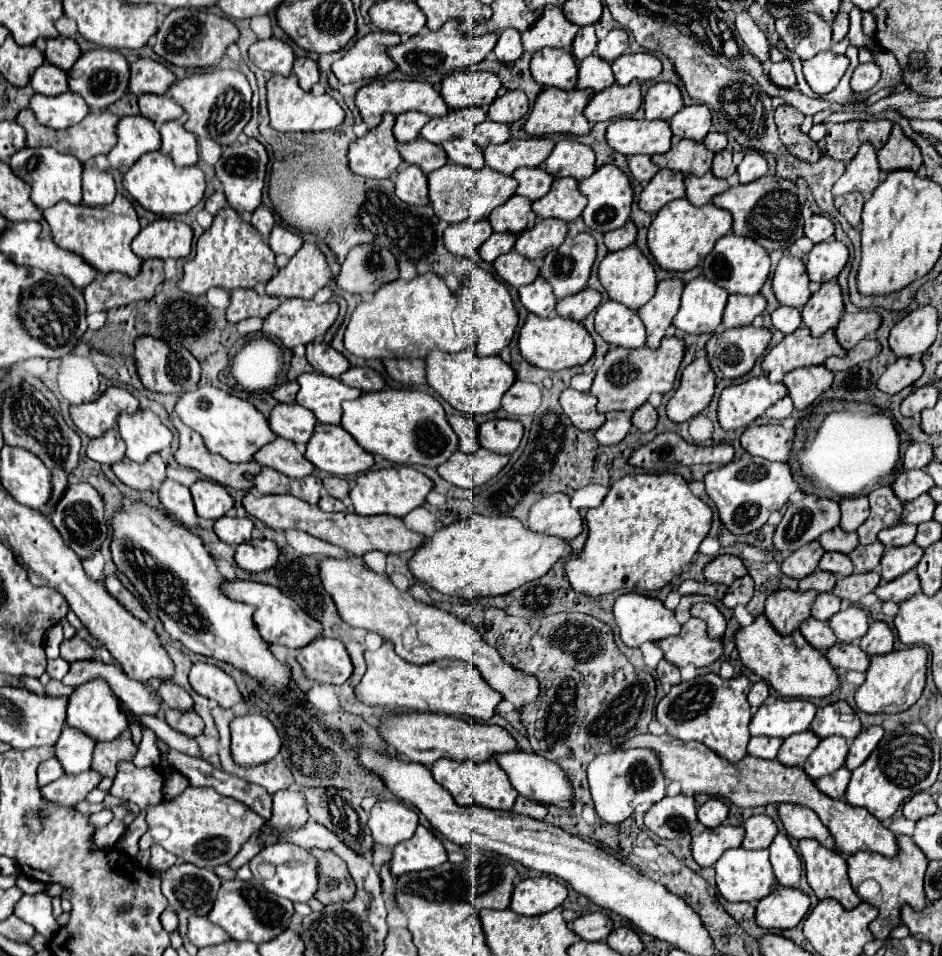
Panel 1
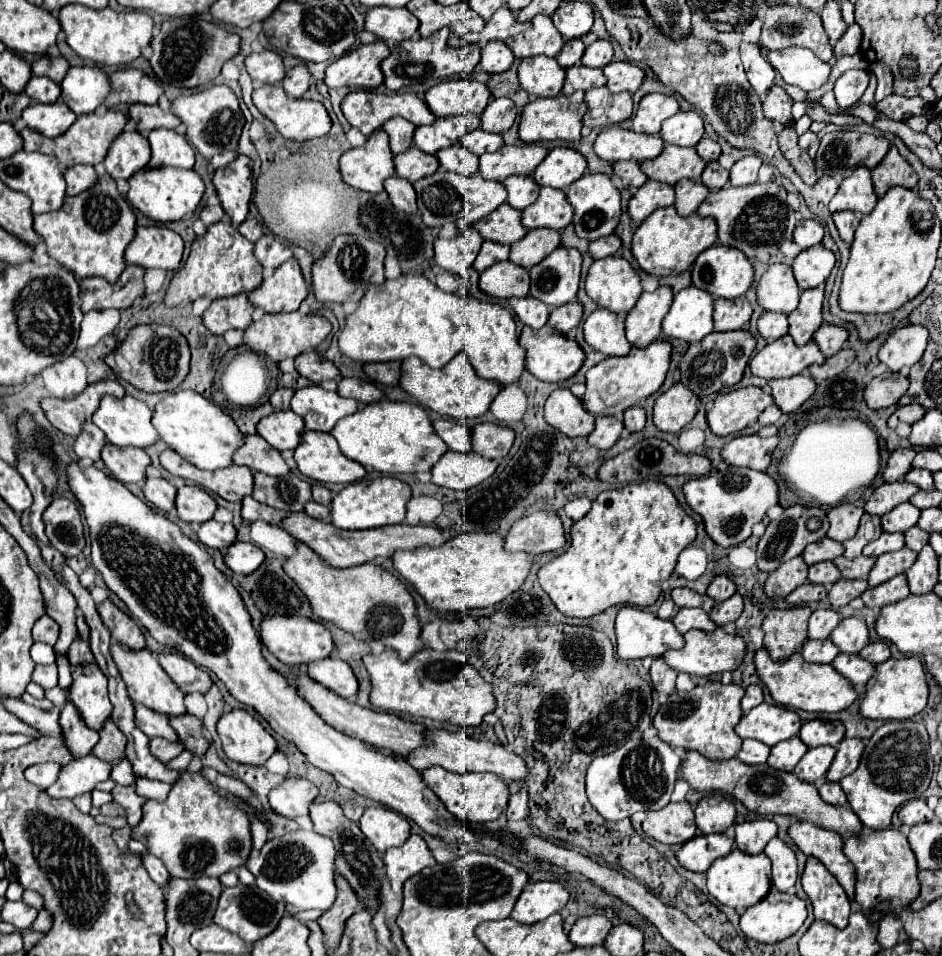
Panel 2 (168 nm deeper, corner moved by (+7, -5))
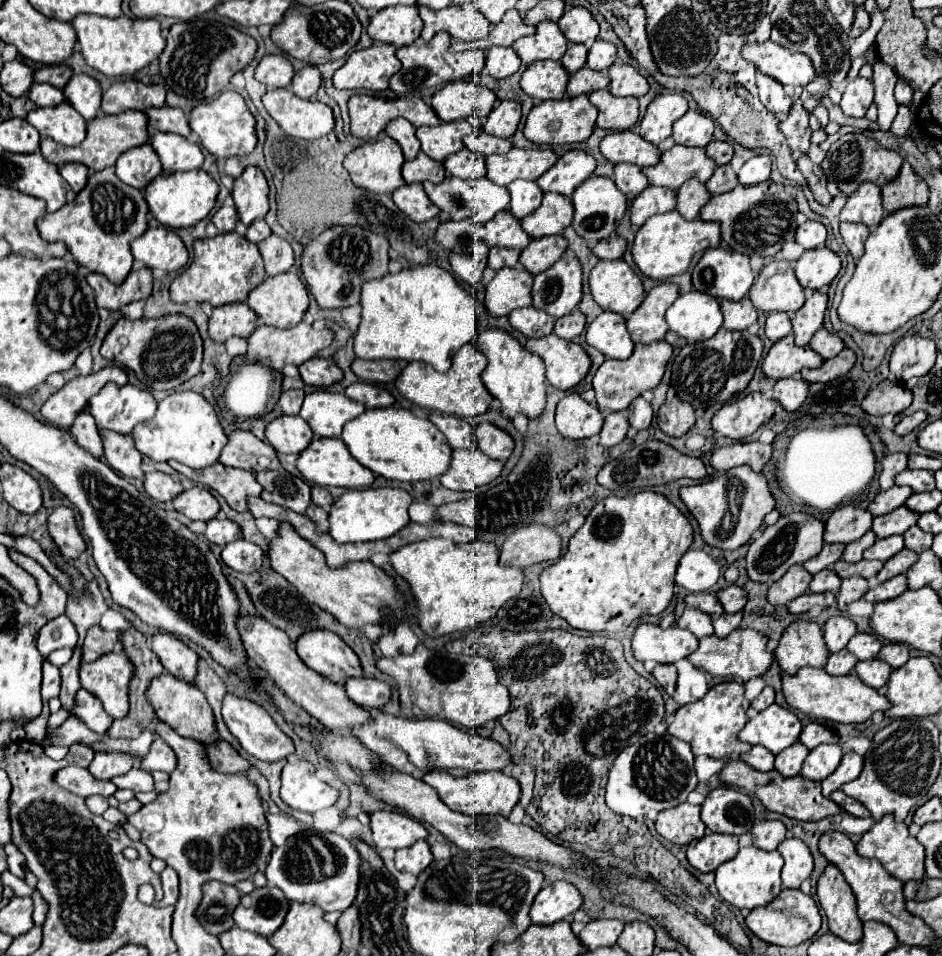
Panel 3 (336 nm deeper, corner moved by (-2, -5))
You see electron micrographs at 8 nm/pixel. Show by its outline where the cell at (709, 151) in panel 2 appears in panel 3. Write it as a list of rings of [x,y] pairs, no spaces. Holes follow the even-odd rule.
[[[710,141],[710,143],[706,145],[706,153],[708,153],[708,157],[712,157],[718,165],[726,165],[726,163],[730,163],[730,159],[732,159],[732,155],[734,155],[734,149],[732,149],[732,145],[726,143],[726,141]]]

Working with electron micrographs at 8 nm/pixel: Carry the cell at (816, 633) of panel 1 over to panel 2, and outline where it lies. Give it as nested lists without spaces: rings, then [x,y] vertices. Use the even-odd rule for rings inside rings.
[[[807,639],[807,643],[801,647],[801,655],[809,663],[831,663],[837,653],[839,649],[829,639]]]

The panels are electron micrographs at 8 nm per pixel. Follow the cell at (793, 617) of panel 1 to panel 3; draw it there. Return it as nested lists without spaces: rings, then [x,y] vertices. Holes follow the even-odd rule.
[[[794,621],[784,631],[774,655],[786,675],[796,675],[796,671],[806,665],[824,669],[830,653],[826,651],[822,627],[818,623]]]

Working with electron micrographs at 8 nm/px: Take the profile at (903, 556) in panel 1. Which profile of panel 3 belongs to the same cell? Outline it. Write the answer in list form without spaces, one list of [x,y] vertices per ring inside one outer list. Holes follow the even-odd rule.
[[[902,549],[900,553],[896,553],[892,559],[888,559],[884,563],[882,571],[876,575],[876,581],[878,583],[884,583],[884,581],[888,581],[888,579],[892,579],[892,577],[896,577],[900,573],[906,573],[916,561],[918,561],[918,555],[916,553],[912,553],[908,549]]]

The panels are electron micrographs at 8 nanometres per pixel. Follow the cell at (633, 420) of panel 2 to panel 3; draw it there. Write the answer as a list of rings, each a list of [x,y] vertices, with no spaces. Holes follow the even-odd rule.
[[[642,397],[634,399],[634,403],[628,407],[628,419],[634,429],[648,429],[652,423],[652,407]]]

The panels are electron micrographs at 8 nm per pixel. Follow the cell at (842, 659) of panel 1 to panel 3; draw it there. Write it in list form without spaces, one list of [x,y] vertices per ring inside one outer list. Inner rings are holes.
[[[872,659],[872,661],[860,661],[854,669],[854,673],[860,677],[862,683],[866,683],[868,687],[880,689],[882,685],[886,685],[888,675],[890,675],[890,667],[888,663],[880,661],[880,659]]]

